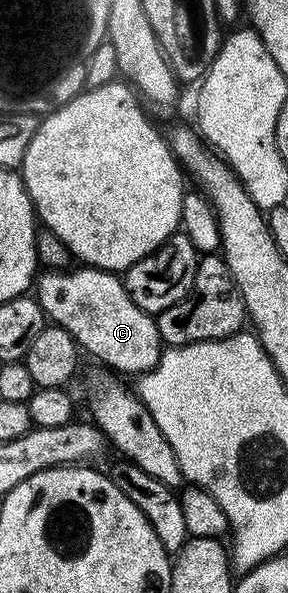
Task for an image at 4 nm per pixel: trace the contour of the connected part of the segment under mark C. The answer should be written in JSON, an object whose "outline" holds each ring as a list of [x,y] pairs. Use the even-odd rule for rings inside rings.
{"outline":[[[69,268],[41,273],[34,282],[34,297],[44,309],[49,323],[62,327],[92,358],[109,366],[117,375],[148,373],[158,364],[162,353],[156,318],[142,312],[126,292],[115,273],[95,268]]]}

